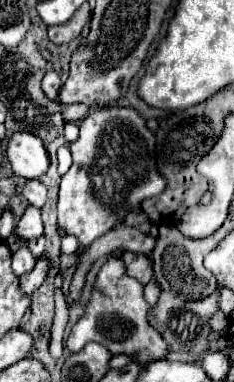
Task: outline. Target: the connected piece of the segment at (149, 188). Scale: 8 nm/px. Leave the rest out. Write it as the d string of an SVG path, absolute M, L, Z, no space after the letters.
M101 108L81 120L77 142L69 144L73 164L61 178L59 228L75 234L83 248L113 230L143 200L165 190L165 178L155 166L155 134L135 108Z

